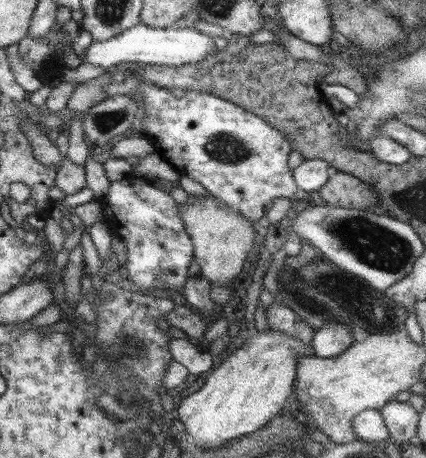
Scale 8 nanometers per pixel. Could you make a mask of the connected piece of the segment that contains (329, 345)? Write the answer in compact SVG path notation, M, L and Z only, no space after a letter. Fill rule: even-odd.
M336 320L325 322L315 330L314 336L310 342L313 355L318 358L332 358L351 345L353 342L353 335L358 334L352 334L349 328L345 324L342 324L342 322L336 322Z

